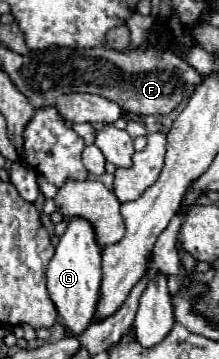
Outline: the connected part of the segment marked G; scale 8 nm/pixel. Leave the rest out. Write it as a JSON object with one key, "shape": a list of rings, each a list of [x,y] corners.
{"shape":[[[80,217],[68,221],[68,229],[60,237],[56,255],[52,257],[52,261],[48,265],[46,279],[48,279],[46,285],[48,285],[50,299],[58,309],[58,315],[60,315],[66,335],[68,337],[82,335],[94,319],[96,305],[100,299],[100,279],[102,279],[100,247],[94,239],[94,231],[88,221],[84,221]]]}

